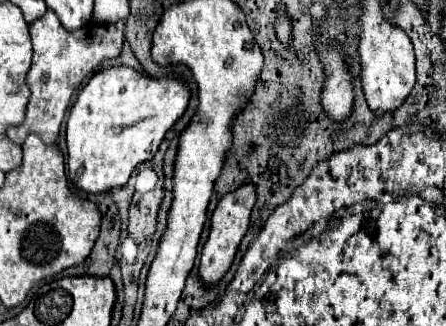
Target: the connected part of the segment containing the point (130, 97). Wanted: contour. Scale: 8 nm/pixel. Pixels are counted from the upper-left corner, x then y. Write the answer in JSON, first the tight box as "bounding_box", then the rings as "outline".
{"bounding_box":[66,65,190,193],"outline":[[[124,65],[96,73],[68,113],[66,143],[72,183],[88,193],[122,187],[136,165],[154,157],[168,129],[184,115],[188,101],[190,87],[178,75],[150,77]]]}

